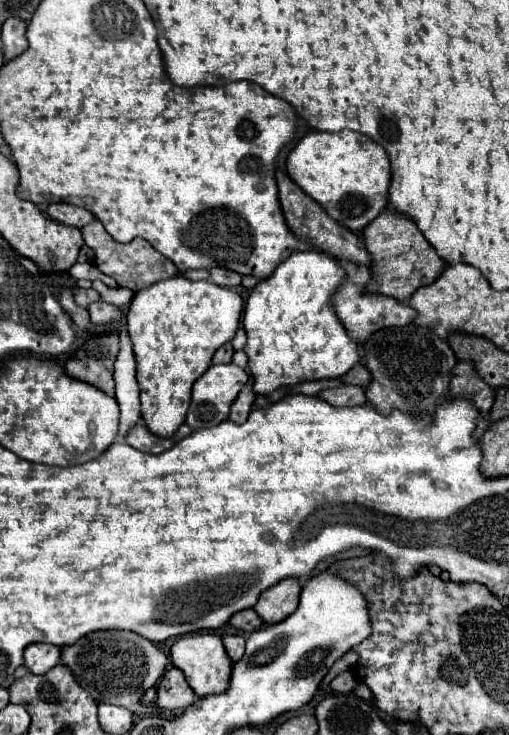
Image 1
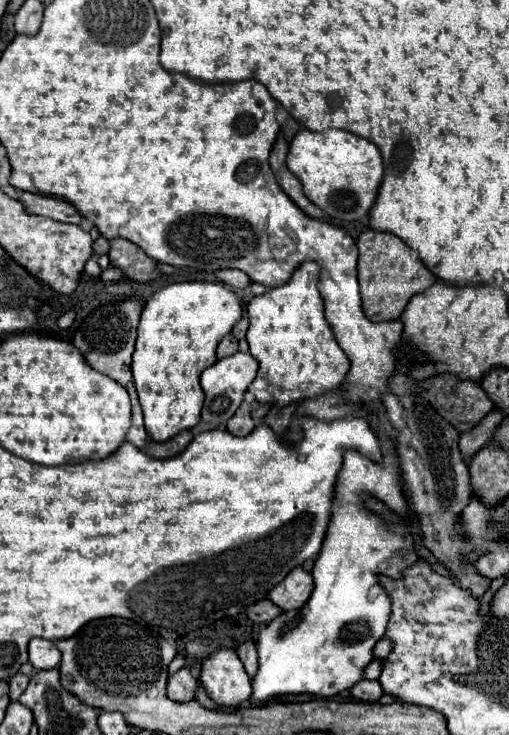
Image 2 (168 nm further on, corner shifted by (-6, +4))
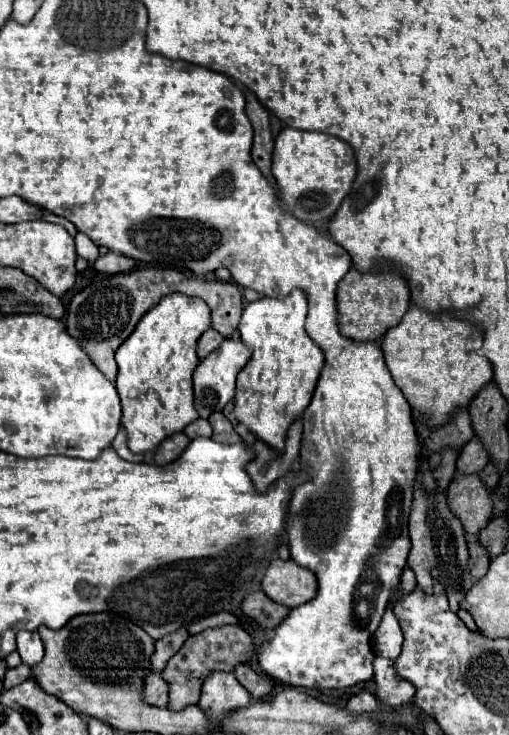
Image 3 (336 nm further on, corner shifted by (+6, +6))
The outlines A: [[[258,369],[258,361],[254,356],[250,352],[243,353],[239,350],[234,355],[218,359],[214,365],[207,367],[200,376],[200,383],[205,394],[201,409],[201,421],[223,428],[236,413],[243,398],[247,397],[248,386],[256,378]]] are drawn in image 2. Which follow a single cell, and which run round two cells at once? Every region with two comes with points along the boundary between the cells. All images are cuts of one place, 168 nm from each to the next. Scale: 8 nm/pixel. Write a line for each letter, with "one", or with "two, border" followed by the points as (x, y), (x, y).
A: one

